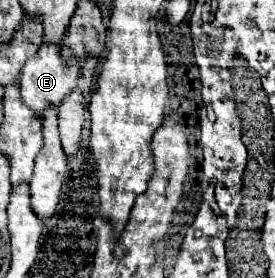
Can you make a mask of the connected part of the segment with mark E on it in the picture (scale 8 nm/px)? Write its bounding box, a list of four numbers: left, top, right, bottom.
[20,45,78,115]

